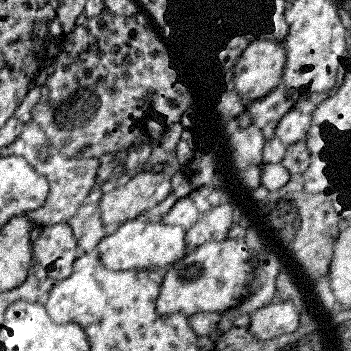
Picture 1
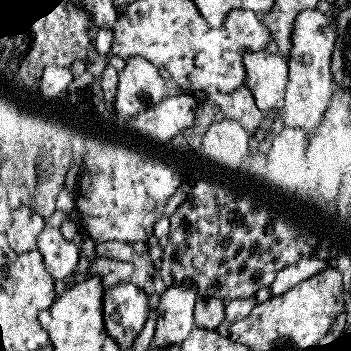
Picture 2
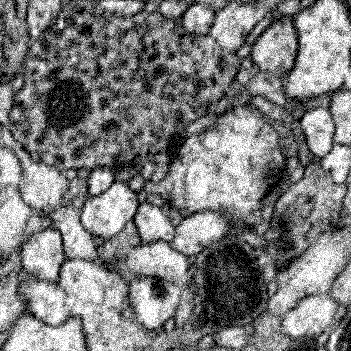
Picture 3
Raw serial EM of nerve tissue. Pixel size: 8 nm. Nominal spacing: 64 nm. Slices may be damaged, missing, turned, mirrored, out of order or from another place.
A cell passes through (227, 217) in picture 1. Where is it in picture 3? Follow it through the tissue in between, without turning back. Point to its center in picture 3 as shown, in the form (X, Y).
(195, 232)

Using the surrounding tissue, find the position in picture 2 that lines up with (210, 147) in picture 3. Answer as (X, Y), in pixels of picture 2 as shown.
(154, 184)

